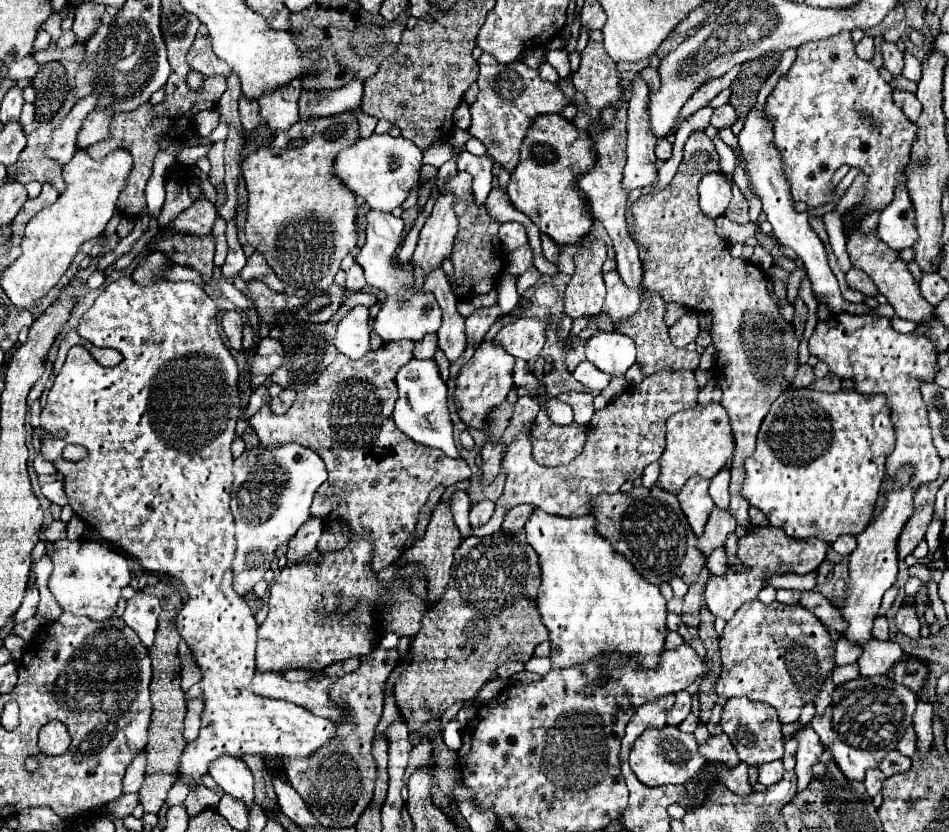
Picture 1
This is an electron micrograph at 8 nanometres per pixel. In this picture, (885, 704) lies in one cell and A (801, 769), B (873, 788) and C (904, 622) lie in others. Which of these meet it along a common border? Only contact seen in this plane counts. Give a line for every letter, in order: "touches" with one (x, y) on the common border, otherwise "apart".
A: touches (817, 735)
B: touches (866, 771)
C: apart

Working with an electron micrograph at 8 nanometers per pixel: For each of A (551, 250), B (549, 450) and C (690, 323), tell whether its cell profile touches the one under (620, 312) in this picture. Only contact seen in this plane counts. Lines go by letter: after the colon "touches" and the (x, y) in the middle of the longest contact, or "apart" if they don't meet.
A: apart
B: apart
C: apart

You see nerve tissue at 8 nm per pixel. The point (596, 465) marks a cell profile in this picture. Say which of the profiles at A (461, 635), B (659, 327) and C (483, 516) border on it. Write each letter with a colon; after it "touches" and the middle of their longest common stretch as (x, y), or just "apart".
A: touches (486, 535)
B: touches (670, 369)
C: touches (488, 519)

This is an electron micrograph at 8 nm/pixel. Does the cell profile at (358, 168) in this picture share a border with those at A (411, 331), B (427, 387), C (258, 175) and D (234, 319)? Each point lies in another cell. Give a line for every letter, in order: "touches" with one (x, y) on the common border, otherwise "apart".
A: touches (381, 211)
B: apart
C: touches (338, 176)
D: apart

